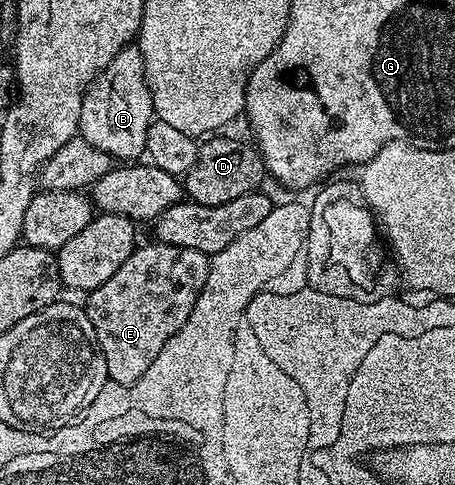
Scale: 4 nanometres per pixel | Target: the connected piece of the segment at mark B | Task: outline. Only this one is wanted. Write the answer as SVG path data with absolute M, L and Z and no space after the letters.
M138 45L126 46L117 52L117 56L113 56L111 63L87 89L81 104L79 134L112 160L139 160L144 157L147 133L154 118L153 96L145 80L143 57Z

